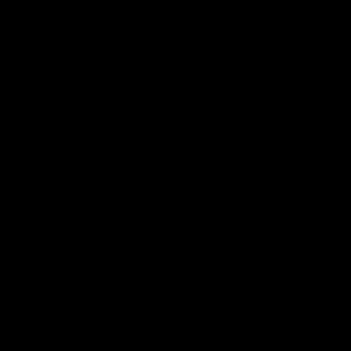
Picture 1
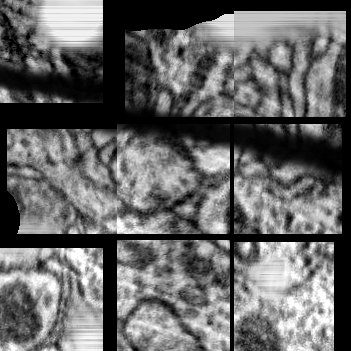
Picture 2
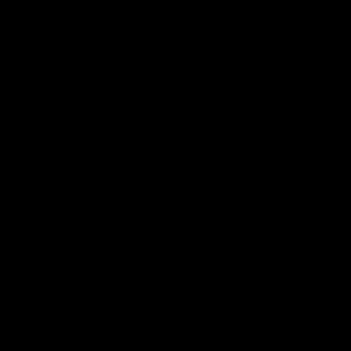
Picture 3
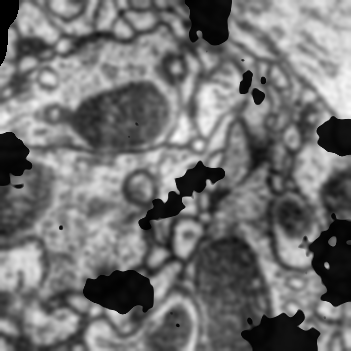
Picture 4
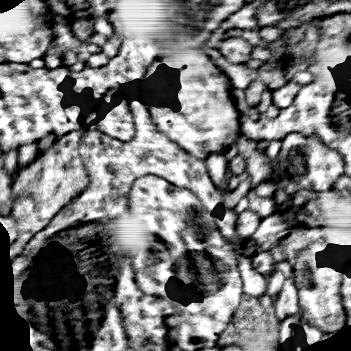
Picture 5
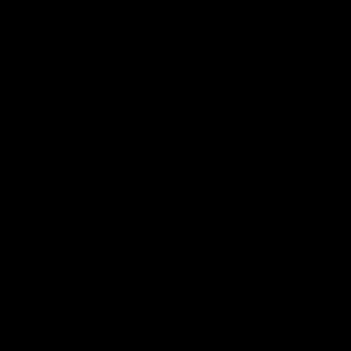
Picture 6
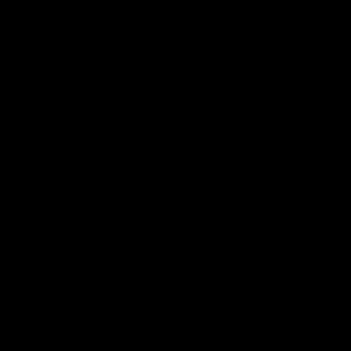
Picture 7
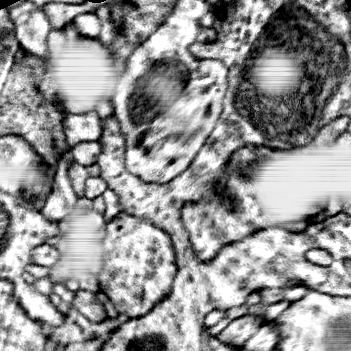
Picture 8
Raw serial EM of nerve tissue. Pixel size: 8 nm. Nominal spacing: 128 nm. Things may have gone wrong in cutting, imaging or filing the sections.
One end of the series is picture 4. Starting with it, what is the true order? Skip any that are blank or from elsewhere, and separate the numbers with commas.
4, 8, 5, 2

